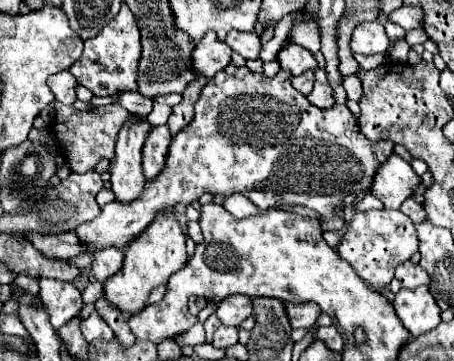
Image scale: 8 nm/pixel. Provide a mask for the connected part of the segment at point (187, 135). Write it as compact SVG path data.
M230 64L202 88L196 102L194 120L172 138L166 166L156 178L146 180L144 194L140 194L136 202L128 202L128 206L120 206L120 202L106 204L96 220L82 224L76 232L86 244L86 252L92 254L108 246L126 248L130 240L142 234L158 214L172 212L178 204L190 206L206 192L212 196L232 196L240 192L260 210L268 210L278 204L302 204L322 216L324 230L340 230L344 220L334 218L334 208L342 204L344 194L370 192L376 168L380 162L386 162L392 148L394 144L390 140L370 142L360 132L352 112L346 106L332 106L330 110L312 106L306 96L292 88L290 74L286 70L280 70L274 78L268 78L264 74L250 72L246 66L238 68Z

